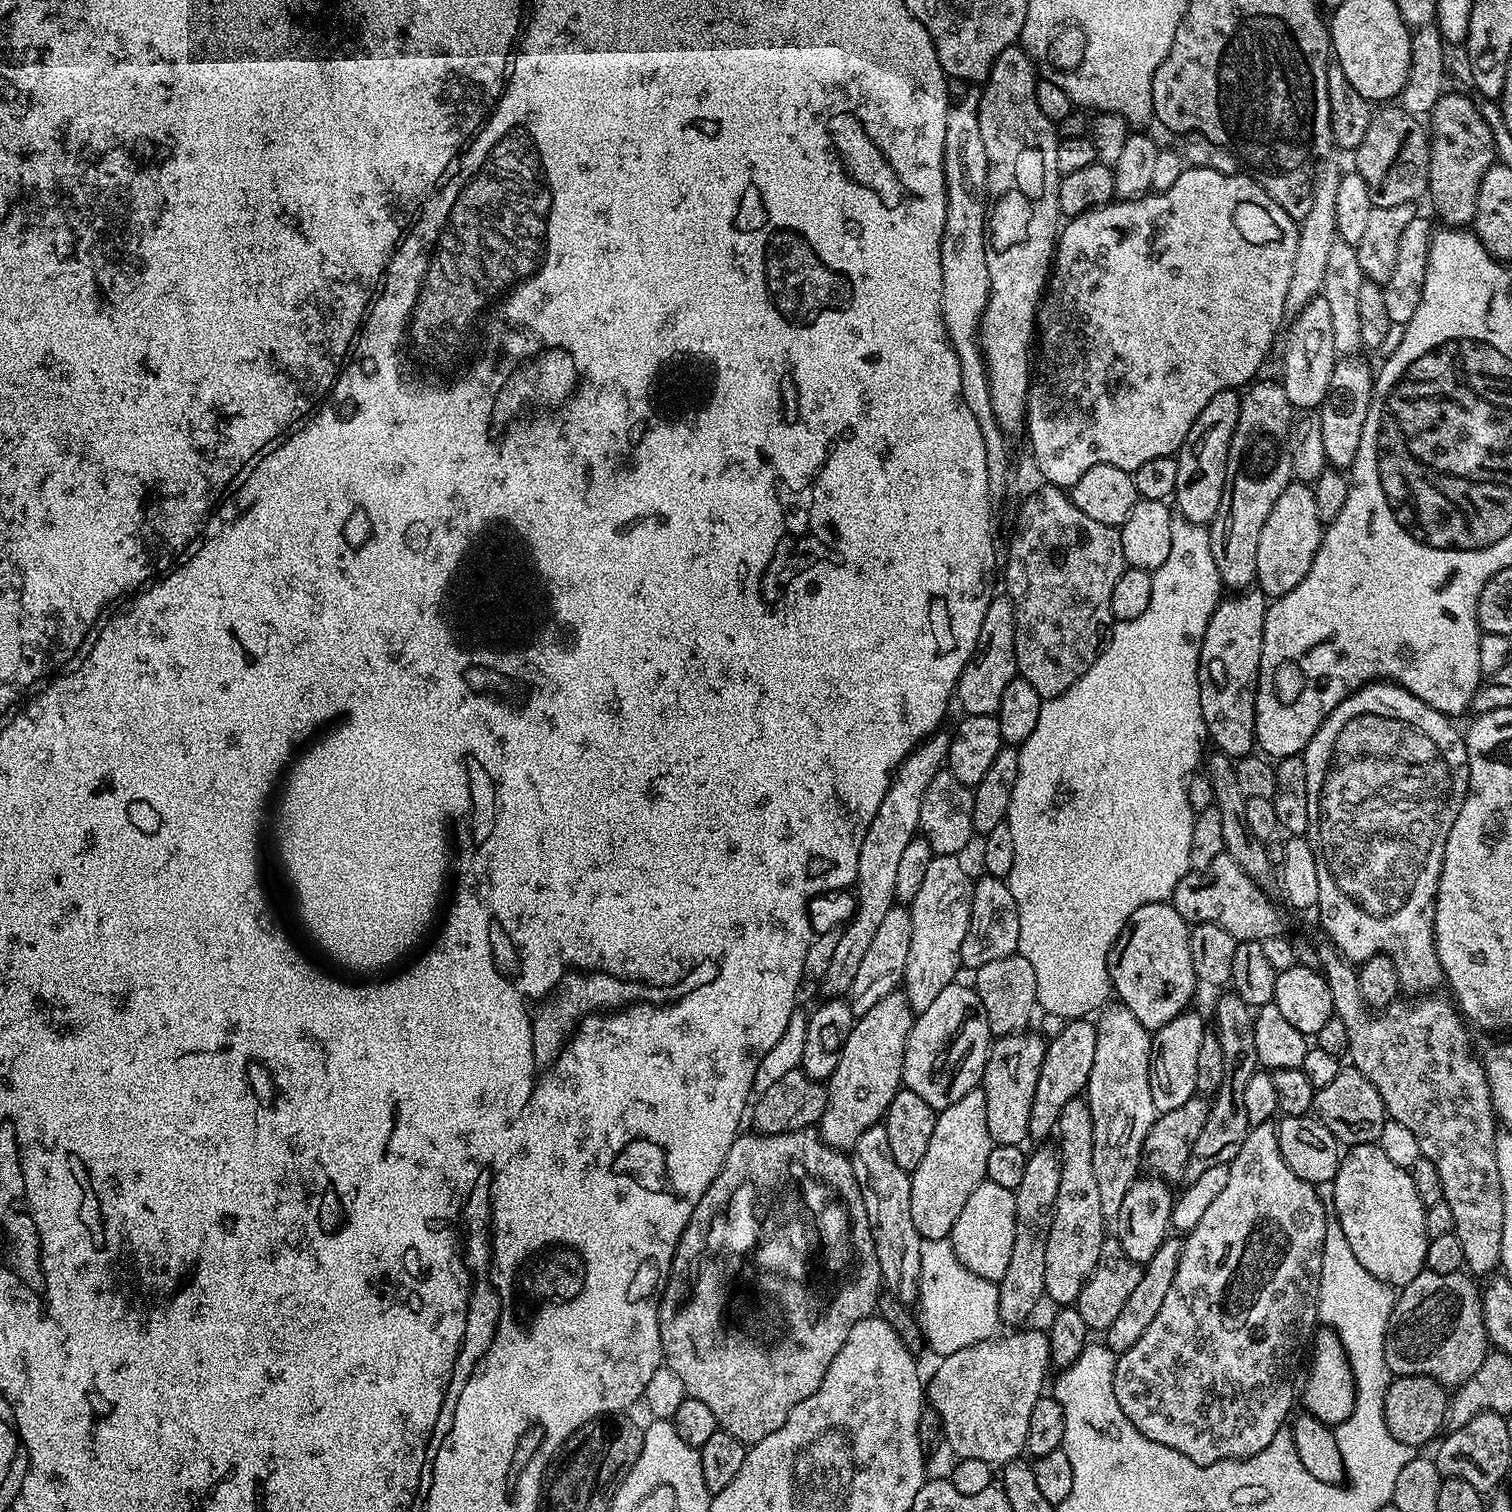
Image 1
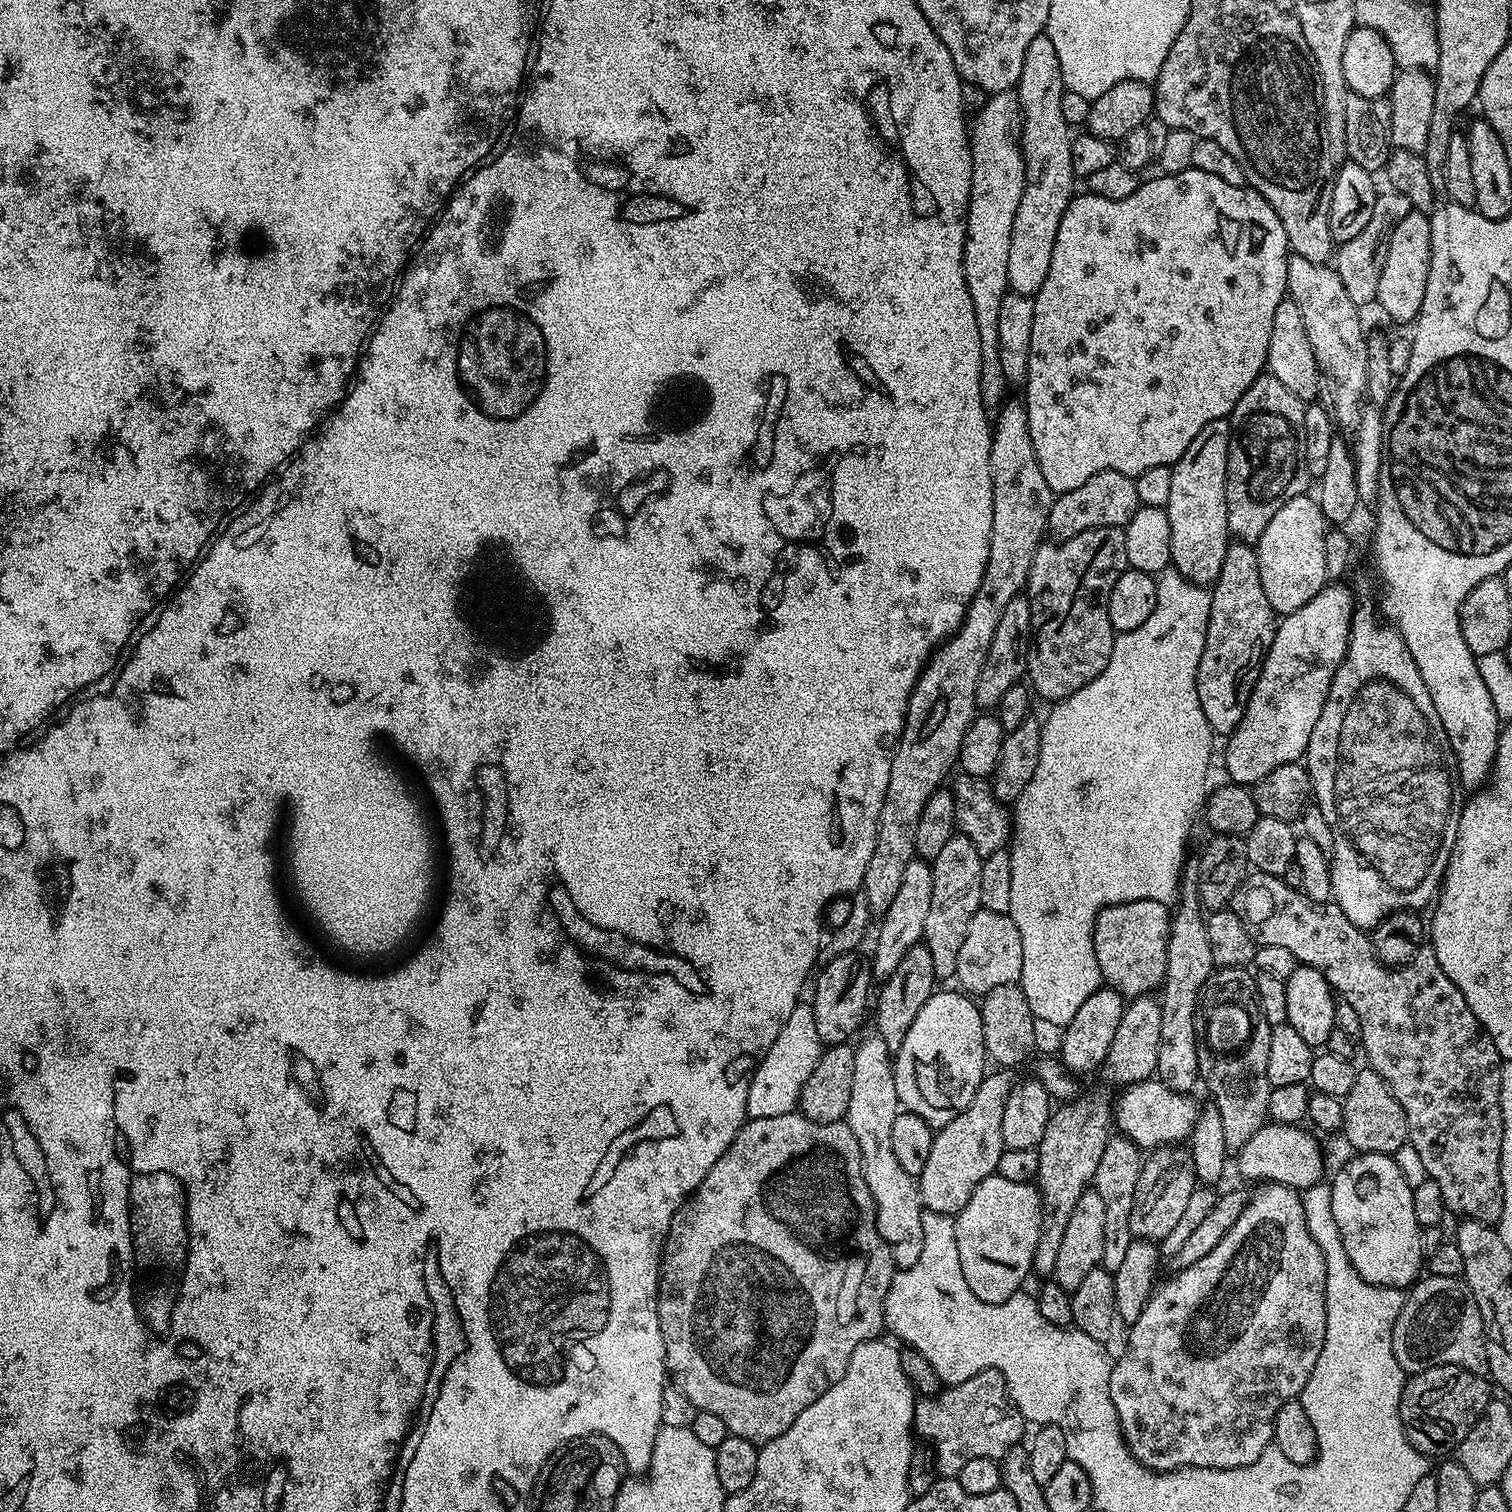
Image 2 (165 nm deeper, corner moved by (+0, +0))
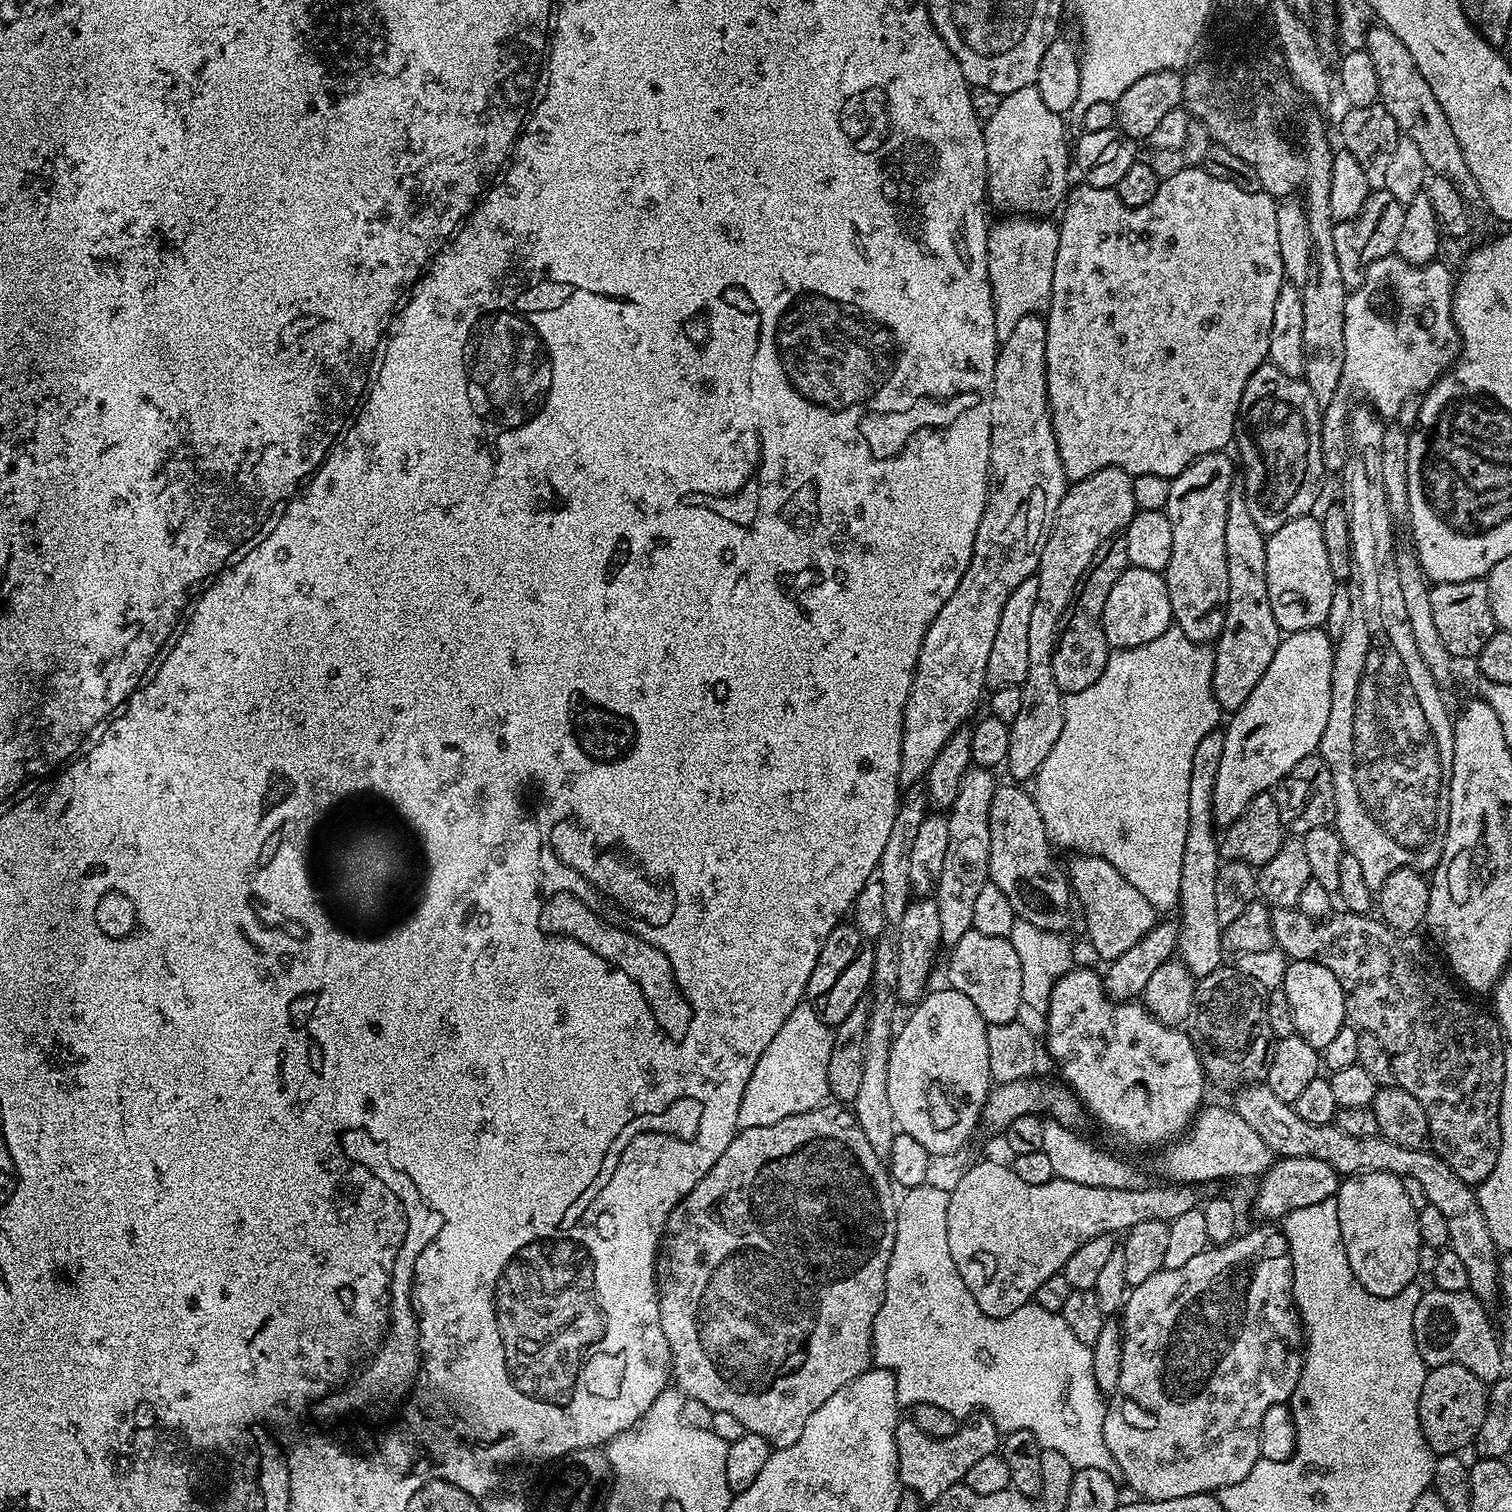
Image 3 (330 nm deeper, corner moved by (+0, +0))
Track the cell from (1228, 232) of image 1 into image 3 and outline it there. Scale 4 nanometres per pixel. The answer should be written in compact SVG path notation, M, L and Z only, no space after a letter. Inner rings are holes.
M1185 166L1178 174L1170 174L1170 178L1160 181L1158 194L1146 202L1146 206L1131 208L1117 198L1111 188L1095 188L1083 182L1077 183L1066 197L1066 203L1059 213L1058 227L1058 254L1054 258L1054 282L1052 283L1052 297L1046 309L1046 390L1048 391L1048 408L1052 411L1052 429L1058 444L1058 458L1062 460L1062 470L1065 481L1075 482L1085 480L1103 468L1120 468L1129 476L1138 474L1158 474L1169 478L1182 474L1186 466L1193 464L1211 452L1223 452L1233 443L1236 434L1236 415L1238 406L1242 402L1242 390L1246 390L1246 382L1250 382L1250 374L1258 370L1258 366L1268 360L1268 347L1270 346L1270 326L1274 322L1274 302L1278 299L1278 290L1284 285L1284 271L1282 270L1282 254L1278 254L1278 218L1276 217L1277 201L1267 192L1247 192L1238 190L1230 182L1222 182L1222 178L1214 178L1214 174L1206 174L1203 167Z

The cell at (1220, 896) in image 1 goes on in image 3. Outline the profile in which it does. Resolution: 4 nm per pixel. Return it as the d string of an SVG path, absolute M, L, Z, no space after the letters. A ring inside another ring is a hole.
M1297 907L1272 908L1272 929L1276 947L1285 952L1289 961L1318 962L1326 966L1334 978L1338 978L1344 991L1347 1023L1360 1032L1374 1034L1374 1038L1384 1043L1395 1087L1418 1098L1422 1110L1426 1110L1431 1151L1440 1156L1442 1162L1446 1162L1446 1166L1450 1166L1450 1170L1462 1178L1462 1182L1478 1186L1490 1178L1494 1166L1498 1166L1498 1154L1502 1146L1500 1103L1506 1041L1500 1025L1495 1015L1487 1011L1484 1013L1471 1000L1473 997L1454 983L1441 961L1436 961L1428 953L1419 935L1395 932L1383 920L1371 918L1368 914L1360 915L1345 910L1317 918L1302 914Z

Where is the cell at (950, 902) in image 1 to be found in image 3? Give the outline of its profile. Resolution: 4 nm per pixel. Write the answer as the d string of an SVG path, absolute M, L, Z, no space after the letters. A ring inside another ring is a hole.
M975 766L968 769L962 782L962 790L958 790L958 798L954 798L950 811L947 813L950 826L950 846L946 846L946 862L942 862L942 874L936 884L934 899L938 902L938 919L942 926L942 945L951 946L973 928L974 901L982 891L982 886L989 883L988 863L990 862L990 802L996 793L998 780L987 768Z

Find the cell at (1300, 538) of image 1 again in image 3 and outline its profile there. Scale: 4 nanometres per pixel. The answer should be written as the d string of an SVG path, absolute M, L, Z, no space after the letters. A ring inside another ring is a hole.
M1312 514L1294 518L1271 532L1267 541L1266 590L1270 594L1270 610L1274 610L1274 622L1278 622L1281 633L1324 628L1338 581L1330 574L1319 519Z

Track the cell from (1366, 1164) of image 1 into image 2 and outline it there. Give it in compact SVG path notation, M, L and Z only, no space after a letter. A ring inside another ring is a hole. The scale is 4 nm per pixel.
M1361 1152L1353 1157L1330 1180L1334 1222L1338 1222L1342 1246L1354 1270L1366 1282L1383 1288L1407 1289L1416 1283L1426 1260L1420 1245L1421 1226L1414 1218L1412 1188L1406 1186L1395 1155Z

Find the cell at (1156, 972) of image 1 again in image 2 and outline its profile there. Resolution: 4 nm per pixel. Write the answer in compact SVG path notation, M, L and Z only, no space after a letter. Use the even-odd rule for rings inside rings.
M1135 900L1100 911L1094 922L1092 941L1103 983L1125 998L1155 993L1163 985L1166 974L1166 946L1171 925L1169 905L1157 900Z

